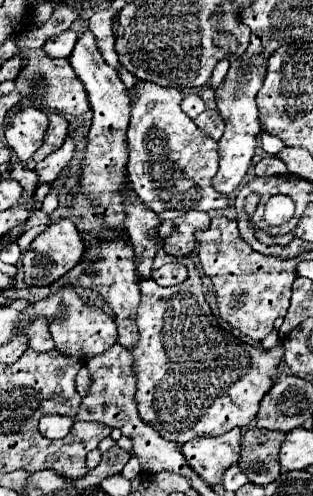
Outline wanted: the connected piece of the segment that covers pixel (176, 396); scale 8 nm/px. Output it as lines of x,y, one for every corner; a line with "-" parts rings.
186,257
180,259
182,265
190,269
190,277
176,287
160,287
152,277
140,279
142,301
138,305
136,323
140,329
140,341
132,349
136,359
134,371
138,377
136,403
138,415
144,423
152,425
160,435
174,443
186,443
196,437
216,437
234,427
246,427
256,419
260,399
268,393
268,389
278,379
278,363
284,355
284,347
278,345
270,351
260,349
258,343
242,343
228,331
224,331
216,317
212,315
204,293
202,279
196,265

